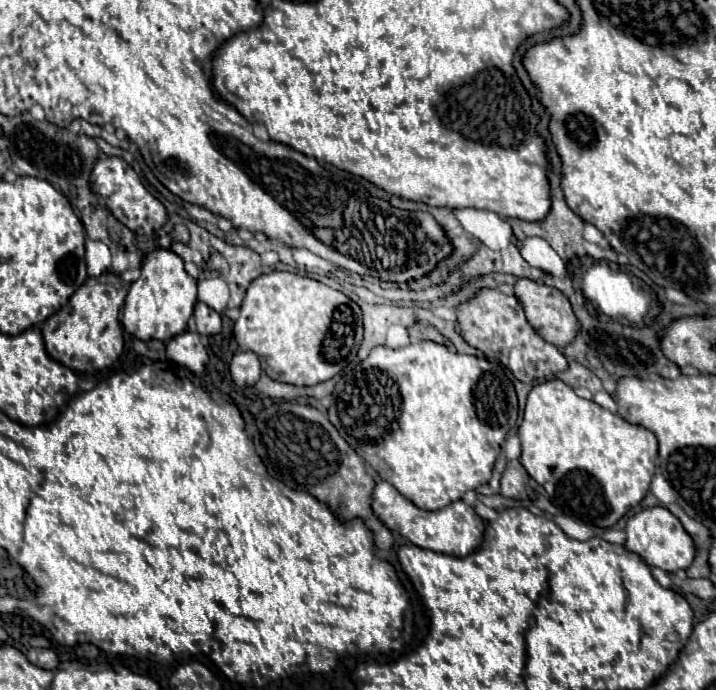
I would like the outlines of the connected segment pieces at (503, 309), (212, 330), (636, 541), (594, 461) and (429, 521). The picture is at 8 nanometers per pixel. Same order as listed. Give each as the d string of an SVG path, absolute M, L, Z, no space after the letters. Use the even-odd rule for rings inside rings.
M481 288L471 300L461 302L455 308L455 314L457 314L457 324L459 324L459 334L463 336L463 340L469 346L481 350L487 358L499 360L503 366L507 366L511 350L521 352L523 368L515 372L515 378L521 382L543 380L567 368L567 358L553 344L547 344L541 336L537 336L535 330L527 324L523 310L519 308L519 302L515 300L513 294L507 296L493 288Z
M197 302L193 318L197 324L197 332L201 336L213 336L213 334L221 332L221 316L215 310L211 310L207 304Z
M663 506L645 508L645 510L637 512L635 516L631 516L627 520L625 534L627 534L625 548L629 552L639 554L649 566L657 566L667 572L677 572L677 570L687 570L689 564L693 562L695 548L693 548L691 536L683 530L681 522Z
M557 378L537 384L529 392L523 422L519 426L519 438L523 448L519 460L527 474L545 488L567 516L575 516L575 520L595 524L599 528L613 526L629 508L637 506L647 494L655 474L657 438L653 432L623 420L621 416L597 406L593 400L579 398L571 386Z
M387 482L375 484L373 510L391 532L399 532L401 536L405 536L409 542L413 542L419 548L441 552L441 554L451 554L451 556L469 556L471 552L479 550L483 544L483 532L487 528L487 522L475 512L471 504L465 504L463 500L451 502L447 508L427 512L427 510L417 508L411 500L401 496Z

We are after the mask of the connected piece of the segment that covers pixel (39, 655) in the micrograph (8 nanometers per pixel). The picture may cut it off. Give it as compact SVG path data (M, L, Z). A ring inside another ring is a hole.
M31 648L27 652L27 658L29 658L31 664L35 664L35 666L39 666L43 670L53 670L59 664L57 654L53 650L49 650L49 648Z

